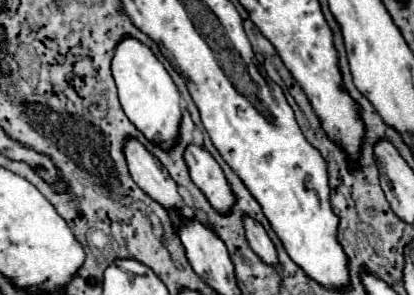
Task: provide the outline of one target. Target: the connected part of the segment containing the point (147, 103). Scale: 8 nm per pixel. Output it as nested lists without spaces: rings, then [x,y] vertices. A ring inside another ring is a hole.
[[[125,35],[117,47],[111,61],[113,79],[119,89],[119,101],[129,117],[129,121],[153,143],[161,147],[175,145],[177,133],[179,133],[179,121],[181,121],[181,107],[179,107],[179,91],[171,79],[171,75],[165,71],[163,63],[153,55],[153,51],[141,43],[139,39]]]

